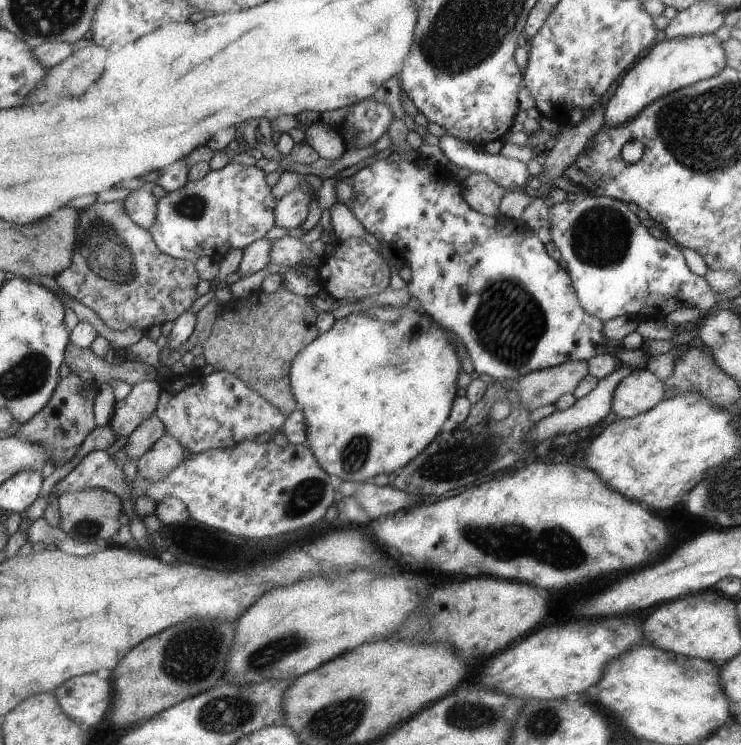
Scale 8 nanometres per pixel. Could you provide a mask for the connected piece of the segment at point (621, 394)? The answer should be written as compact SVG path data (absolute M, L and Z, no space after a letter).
M649 369L632 370L616 387L611 410L620 417L646 413L667 397L665 382Z

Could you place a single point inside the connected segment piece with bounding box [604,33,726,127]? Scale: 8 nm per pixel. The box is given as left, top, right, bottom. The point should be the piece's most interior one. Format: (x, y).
(674, 63)

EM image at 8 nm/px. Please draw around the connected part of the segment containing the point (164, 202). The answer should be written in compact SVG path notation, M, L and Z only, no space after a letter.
M229 162L222 168L211 170L200 180L189 180L182 189L158 199L157 215L149 230L159 249L174 258L188 259L195 263L202 256L210 256L213 260L221 262L230 251L237 248L246 249L275 226L277 200L272 188L266 184L266 173L258 170L256 165Z

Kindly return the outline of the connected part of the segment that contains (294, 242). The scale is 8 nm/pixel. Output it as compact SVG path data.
M284 235L280 239L274 240L269 252L269 262L272 264L282 264L282 266L294 267L300 260L312 260L313 266L318 269L322 256L317 256L310 250L309 244L304 244L300 239L290 235Z

